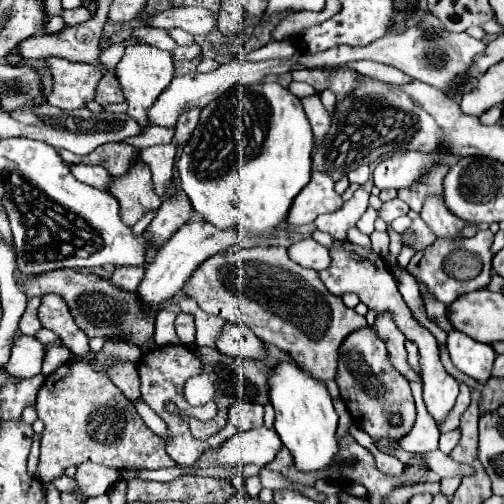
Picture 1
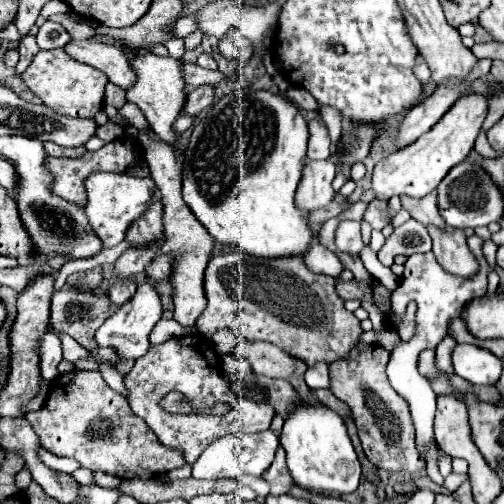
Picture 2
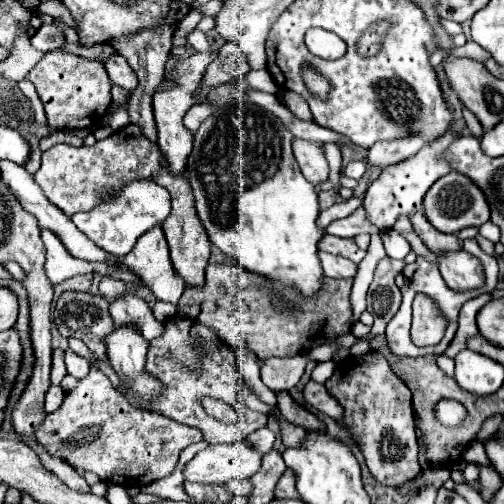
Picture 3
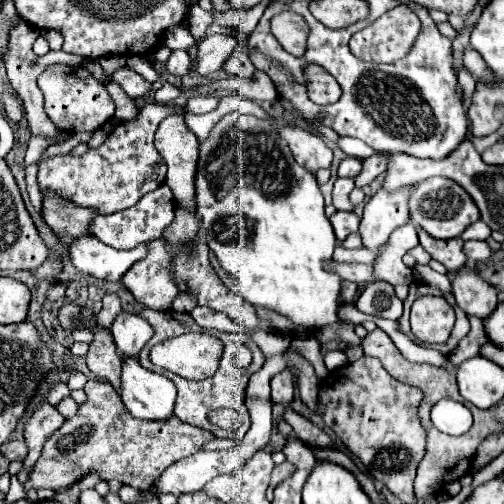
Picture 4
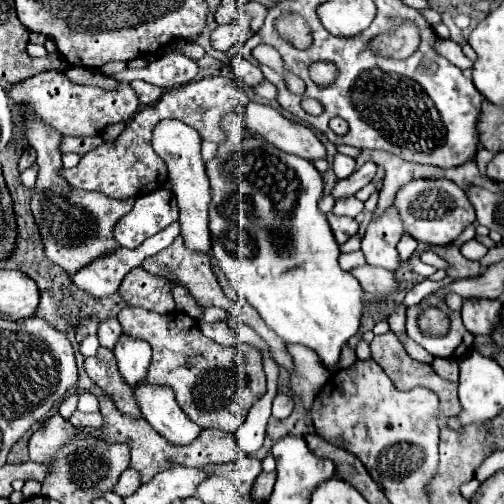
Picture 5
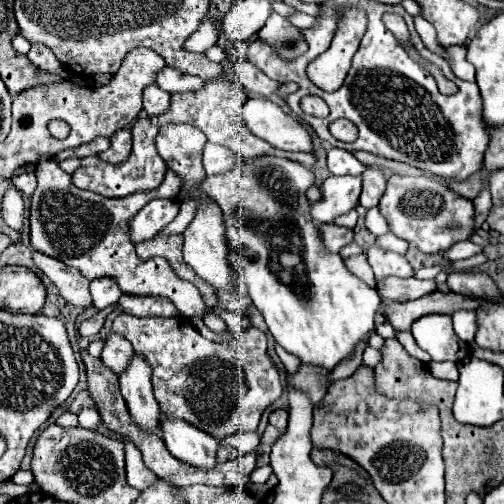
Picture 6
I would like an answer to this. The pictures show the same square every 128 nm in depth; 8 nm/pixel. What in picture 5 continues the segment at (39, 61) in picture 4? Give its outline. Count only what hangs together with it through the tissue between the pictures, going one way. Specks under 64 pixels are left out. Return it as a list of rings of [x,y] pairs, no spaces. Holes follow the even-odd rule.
[[[32,122],[28,128],[30,146],[38,154],[38,180],[32,190],[30,208],[42,236],[46,258],[62,266],[68,274],[76,274],[80,268],[120,248],[120,244],[114,238],[114,226],[118,224],[116,220],[120,220],[132,210],[136,198],[114,200],[100,192],[86,192],[68,186],[60,176],[62,170],[62,160],[58,150],[60,138],[62,134],[58,134],[54,128],[48,128],[38,122]]]

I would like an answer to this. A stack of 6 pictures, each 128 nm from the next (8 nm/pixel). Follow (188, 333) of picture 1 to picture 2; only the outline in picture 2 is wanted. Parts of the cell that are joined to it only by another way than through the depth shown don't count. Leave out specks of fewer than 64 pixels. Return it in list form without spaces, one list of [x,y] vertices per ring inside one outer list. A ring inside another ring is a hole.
[[[150,128],[138,130],[138,140],[144,148],[144,158],[150,168],[150,178],[156,182],[156,188],[162,196],[164,204],[164,232],[166,242],[162,244],[162,252],[172,256],[172,276],[168,282],[172,284],[172,298],[174,298],[174,320],[186,328],[192,328],[196,318],[206,308],[206,294],[204,294],[204,270],[208,264],[208,258],[212,254],[212,238],[208,236],[208,230],[192,216],[192,210],[188,204],[184,204],[182,198],[182,168],[176,162],[174,148],[164,144]]]

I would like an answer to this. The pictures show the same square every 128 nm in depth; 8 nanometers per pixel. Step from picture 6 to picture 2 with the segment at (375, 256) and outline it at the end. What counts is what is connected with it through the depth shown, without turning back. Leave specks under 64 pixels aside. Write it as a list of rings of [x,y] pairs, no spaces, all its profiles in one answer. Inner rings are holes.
[[[464,96],[464,100],[458,98],[454,106],[440,118],[440,122],[432,126],[432,132],[428,132],[428,136],[422,136],[420,140],[416,140],[416,144],[392,152],[388,158],[378,162],[372,176],[372,190],[376,194],[376,200],[388,202],[392,196],[424,198],[426,194],[430,194],[450,172],[450,168],[464,162],[470,154],[478,130],[482,128],[486,110],[488,106],[484,96]]]

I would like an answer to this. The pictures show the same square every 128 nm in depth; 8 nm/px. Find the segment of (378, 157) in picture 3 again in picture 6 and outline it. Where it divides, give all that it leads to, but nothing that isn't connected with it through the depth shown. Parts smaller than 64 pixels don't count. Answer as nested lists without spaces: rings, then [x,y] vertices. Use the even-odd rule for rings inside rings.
[[[330,176],[320,186],[322,198],[310,204],[310,216],[314,222],[334,222],[338,216],[348,214],[358,206],[360,196],[360,176]]]

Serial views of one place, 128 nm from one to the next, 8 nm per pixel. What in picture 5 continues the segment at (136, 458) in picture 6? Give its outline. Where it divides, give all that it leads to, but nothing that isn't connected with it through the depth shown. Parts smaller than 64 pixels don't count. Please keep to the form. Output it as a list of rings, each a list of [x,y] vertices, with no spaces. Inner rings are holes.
[[[74,412],[74,416],[70,418],[70,422],[78,428],[92,428],[92,430],[100,430],[104,426],[104,418],[100,412],[94,414],[82,414],[82,412]],[[128,468],[128,470],[122,472],[122,476],[120,476],[114,492],[120,494],[122,498],[126,498],[126,496],[132,496],[132,492],[136,492],[140,488],[140,484],[142,484],[140,472],[132,472],[132,468]]]

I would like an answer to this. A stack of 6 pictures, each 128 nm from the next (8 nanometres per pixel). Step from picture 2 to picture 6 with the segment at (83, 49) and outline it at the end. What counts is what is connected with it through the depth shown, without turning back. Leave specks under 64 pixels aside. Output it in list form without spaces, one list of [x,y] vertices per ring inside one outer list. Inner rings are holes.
[[[150,84],[144,90],[142,104],[144,104],[144,110],[148,116],[160,116],[160,114],[168,112],[168,108],[170,108],[170,94],[164,92],[162,88],[158,88],[156,84]]]

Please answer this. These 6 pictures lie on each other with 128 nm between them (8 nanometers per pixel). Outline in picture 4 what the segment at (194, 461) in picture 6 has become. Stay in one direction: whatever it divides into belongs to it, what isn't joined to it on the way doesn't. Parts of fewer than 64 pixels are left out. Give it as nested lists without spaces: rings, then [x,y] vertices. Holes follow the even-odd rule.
[[[122,360],[120,396],[134,418],[156,422],[174,418],[176,386],[166,376],[142,368],[138,360]]]

